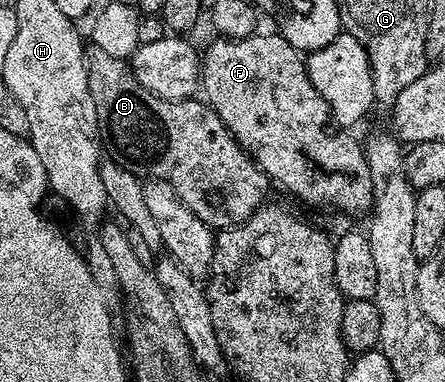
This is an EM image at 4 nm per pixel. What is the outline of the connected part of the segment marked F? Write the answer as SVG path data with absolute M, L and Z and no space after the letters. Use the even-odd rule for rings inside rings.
M279 34L260 35L241 40L216 38L208 49L203 49L200 66L203 99L216 111L218 118L230 126L232 135L268 175L269 181L276 183L277 180L286 191L308 204L325 204L332 208L328 210L349 212L360 218L372 207L372 175L364 157L364 144L358 142L353 148L303 148L300 145L304 136L308 136L312 144L320 144L327 138L328 128L320 121L326 116L324 99L308 76L308 66L300 49Z

